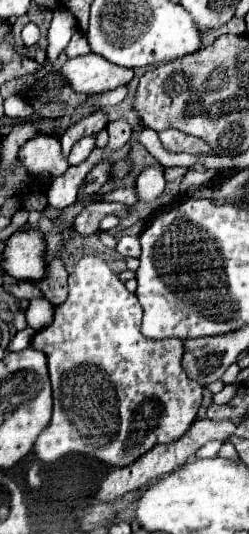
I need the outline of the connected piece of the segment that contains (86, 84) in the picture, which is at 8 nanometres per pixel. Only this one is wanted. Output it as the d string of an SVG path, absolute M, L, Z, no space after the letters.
M88 53L68 59L62 67L62 75L76 93L96 95L130 83L134 73L132 69L114 65L96 53Z

